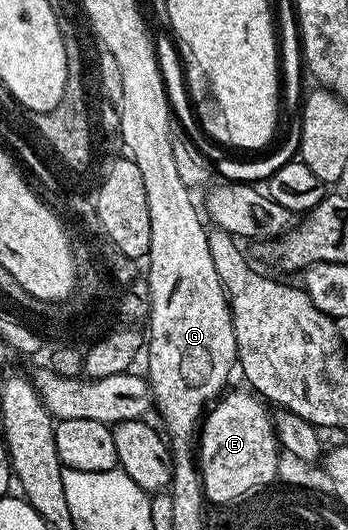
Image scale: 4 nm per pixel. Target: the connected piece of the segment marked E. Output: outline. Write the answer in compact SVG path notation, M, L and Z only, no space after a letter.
M227 392L205 414L200 425L200 432L196 437L196 460L198 473L202 476L202 492L205 500L214 505L230 505L241 497L253 494L275 484L274 476L278 473L278 453L280 446L278 436L274 433L274 419L267 402L253 392L230 393Z

